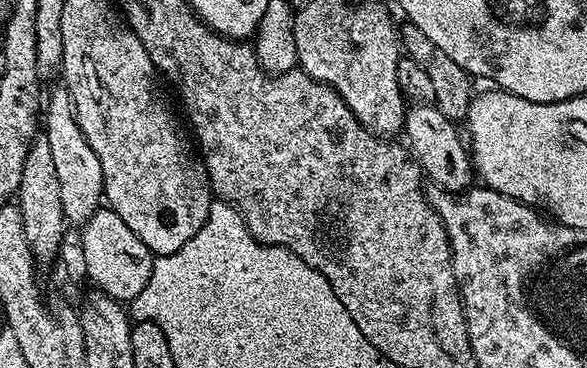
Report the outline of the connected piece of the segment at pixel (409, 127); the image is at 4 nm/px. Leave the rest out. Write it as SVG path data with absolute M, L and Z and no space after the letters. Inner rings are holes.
M415 103L406 110L402 132L411 144L410 156L419 162L426 180L444 193L462 193L473 185L473 162L468 149L459 138L456 122L442 114L434 103Z

